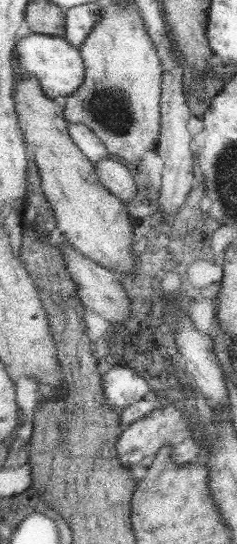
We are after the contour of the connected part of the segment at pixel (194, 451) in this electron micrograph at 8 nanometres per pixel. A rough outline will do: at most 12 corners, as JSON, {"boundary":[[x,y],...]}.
{"boundary":[[181,406],[154,408],[120,432],[116,457],[148,467],[170,446],[176,465],[201,449]]}

